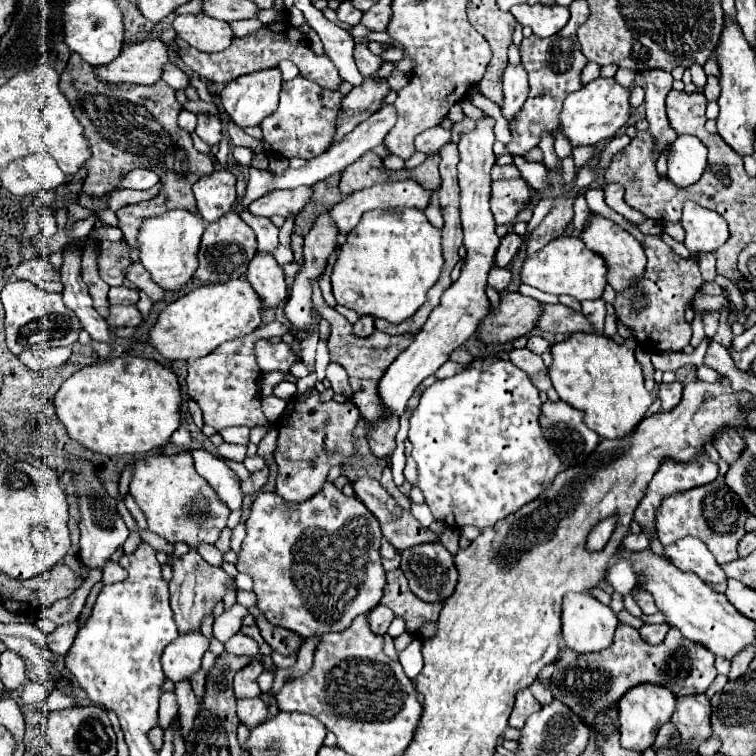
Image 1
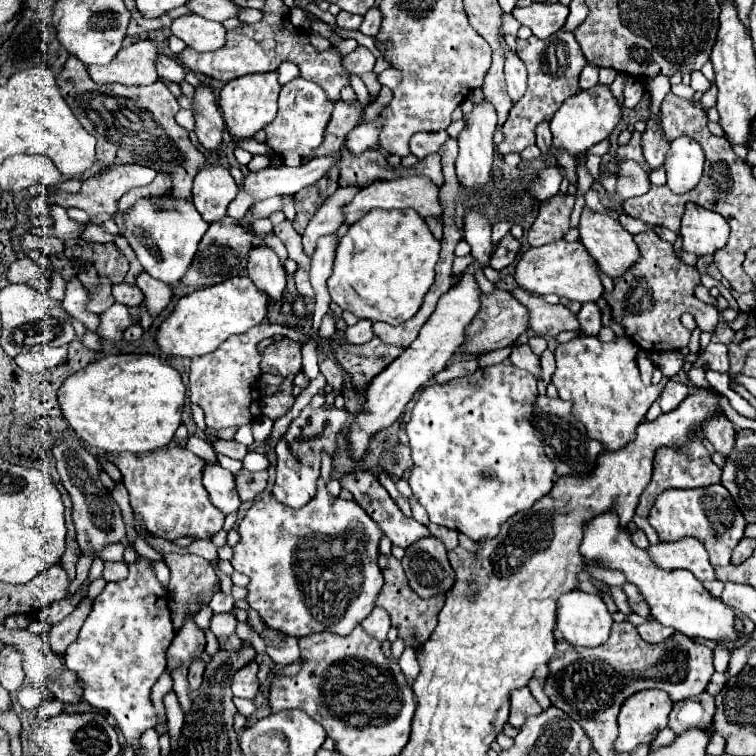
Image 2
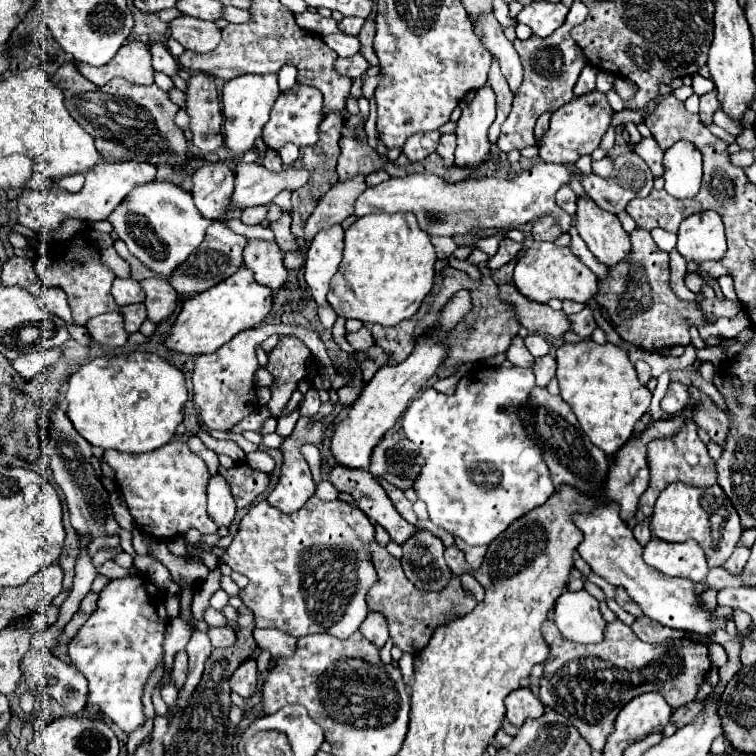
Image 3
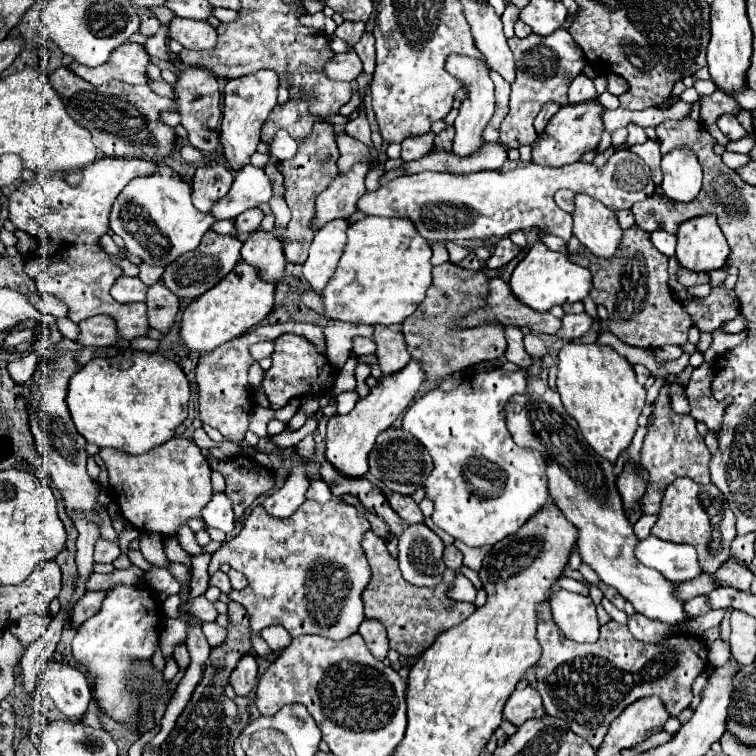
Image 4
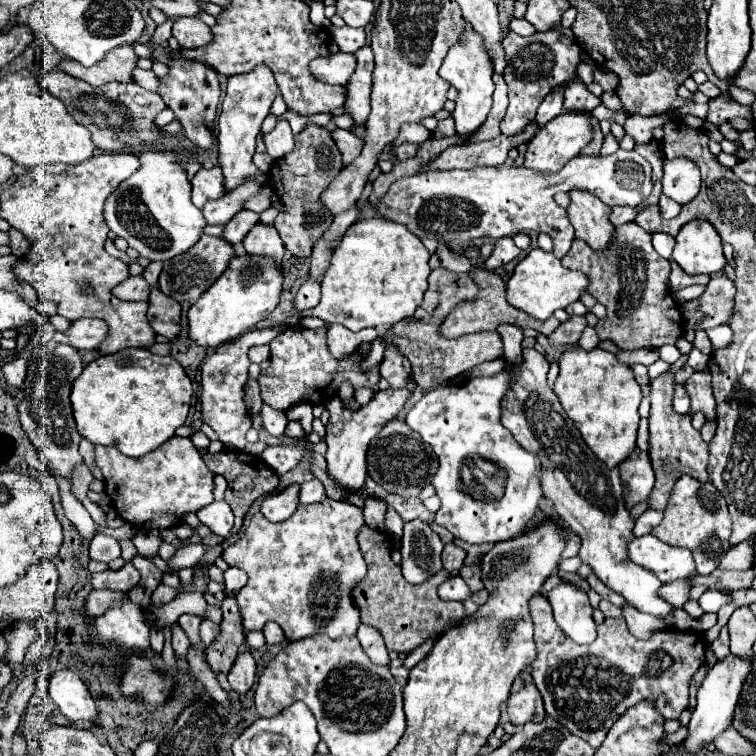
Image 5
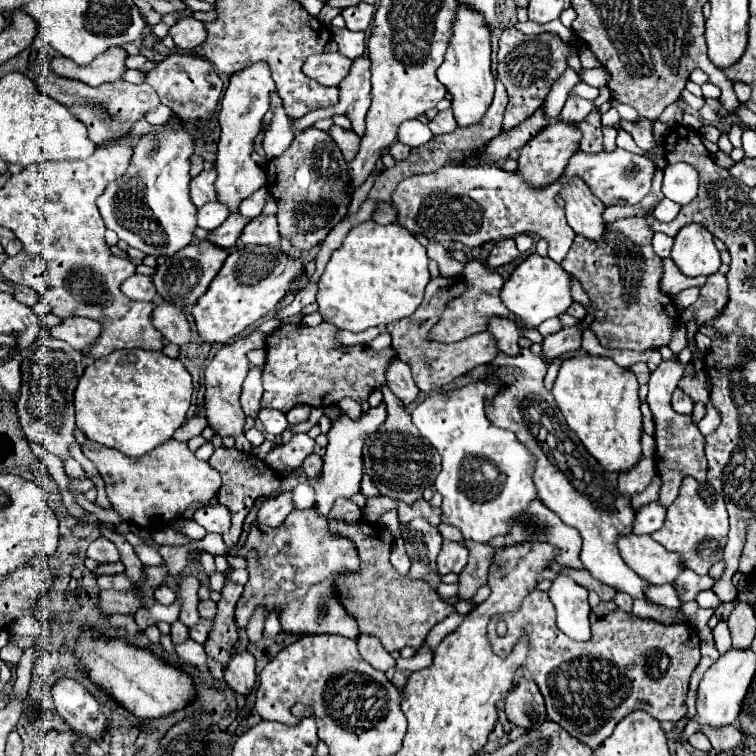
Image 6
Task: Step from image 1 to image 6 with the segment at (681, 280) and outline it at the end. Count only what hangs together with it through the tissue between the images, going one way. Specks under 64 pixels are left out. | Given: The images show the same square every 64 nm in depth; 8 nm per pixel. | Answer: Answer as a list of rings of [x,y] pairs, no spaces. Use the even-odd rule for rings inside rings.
[[[622,218],[608,228],[600,242],[576,236],[562,260],[562,268],[580,280],[598,310],[590,330],[604,348],[648,350],[666,346],[678,322],[678,310],[672,298],[660,290],[664,268],[662,258],[652,250],[654,232],[644,218]]]

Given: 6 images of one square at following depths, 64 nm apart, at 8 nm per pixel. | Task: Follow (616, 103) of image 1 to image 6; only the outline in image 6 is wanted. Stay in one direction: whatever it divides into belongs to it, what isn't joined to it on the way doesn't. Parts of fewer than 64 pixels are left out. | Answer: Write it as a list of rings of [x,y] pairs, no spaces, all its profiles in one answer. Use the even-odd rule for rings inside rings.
[[[554,120],[550,122],[546,128],[542,128],[536,138],[532,138],[522,150],[520,150],[520,158],[518,158],[518,172],[524,176],[524,180],[528,184],[532,184],[534,188],[540,188],[540,186],[546,186],[550,184],[552,180],[556,180],[572,154],[578,152],[578,146],[580,146],[580,140],[582,140],[582,132],[578,128],[578,124],[574,122],[566,122],[566,120]]]

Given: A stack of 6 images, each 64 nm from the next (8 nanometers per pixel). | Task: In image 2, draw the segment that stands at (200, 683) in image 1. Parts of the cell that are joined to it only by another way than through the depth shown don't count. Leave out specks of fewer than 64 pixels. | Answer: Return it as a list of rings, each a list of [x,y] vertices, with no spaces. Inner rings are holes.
[[[198,658],[198,660],[192,662],[192,666],[188,670],[188,680],[190,680],[190,688],[192,690],[198,690],[200,688],[202,674],[204,674],[204,662],[202,662],[202,658]]]

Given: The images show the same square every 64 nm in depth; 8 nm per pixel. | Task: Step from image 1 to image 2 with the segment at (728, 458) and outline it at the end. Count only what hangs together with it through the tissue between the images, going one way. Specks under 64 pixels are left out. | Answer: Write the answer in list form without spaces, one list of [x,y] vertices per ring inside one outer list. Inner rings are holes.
[[[718,416],[716,420],[708,420],[702,432],[724,458],[732,454],[732,448],[736,446],[736,430],[728,418]]]

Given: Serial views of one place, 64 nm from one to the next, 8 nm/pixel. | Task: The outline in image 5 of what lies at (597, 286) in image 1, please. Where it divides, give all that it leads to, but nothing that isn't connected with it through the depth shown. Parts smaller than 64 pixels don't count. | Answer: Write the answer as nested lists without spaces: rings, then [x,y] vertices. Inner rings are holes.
[[[532,248],[530,254],[518,262],[518,266],[514,268],[514,274],[508,280],[508,302],[514,308],[520,308],[522,312],[538,318],[538,320],[546,320],[552,316],[554,310],[558,308],[566,308],[568,304],[576,302],[588,288],[588,276],[584,276],[584,272],[580,270],[570,270],[564,268],[562,262],[552,256],[552,252],[544,252],[542,248]]]

